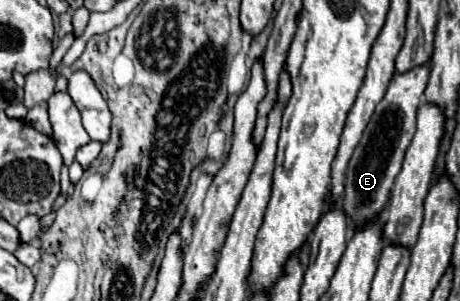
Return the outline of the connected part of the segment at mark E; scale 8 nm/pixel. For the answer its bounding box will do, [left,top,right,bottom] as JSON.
[343,61,431,225]

